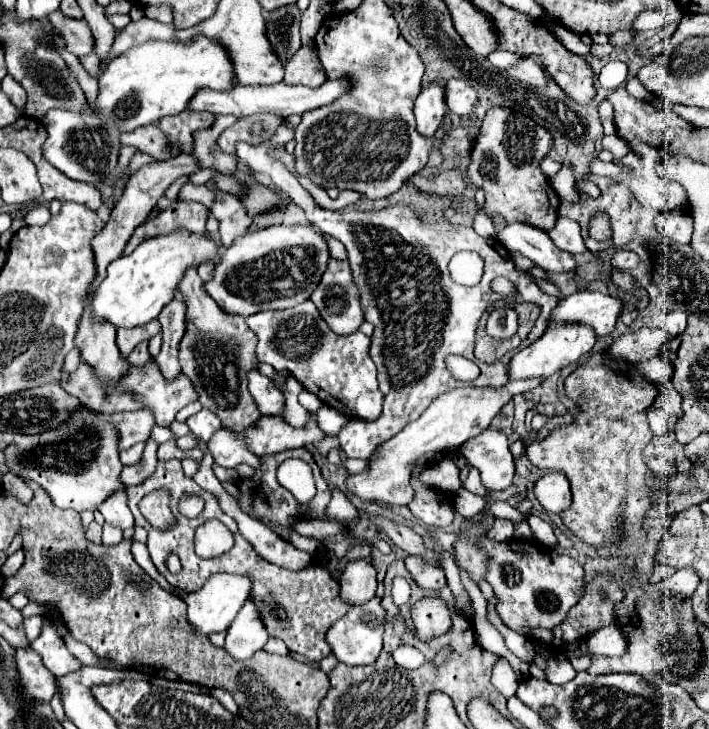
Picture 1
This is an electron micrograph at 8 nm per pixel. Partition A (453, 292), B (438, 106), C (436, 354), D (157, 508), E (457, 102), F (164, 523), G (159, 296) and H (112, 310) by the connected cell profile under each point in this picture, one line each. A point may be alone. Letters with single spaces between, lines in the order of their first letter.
A C
B
D F
E
G H

